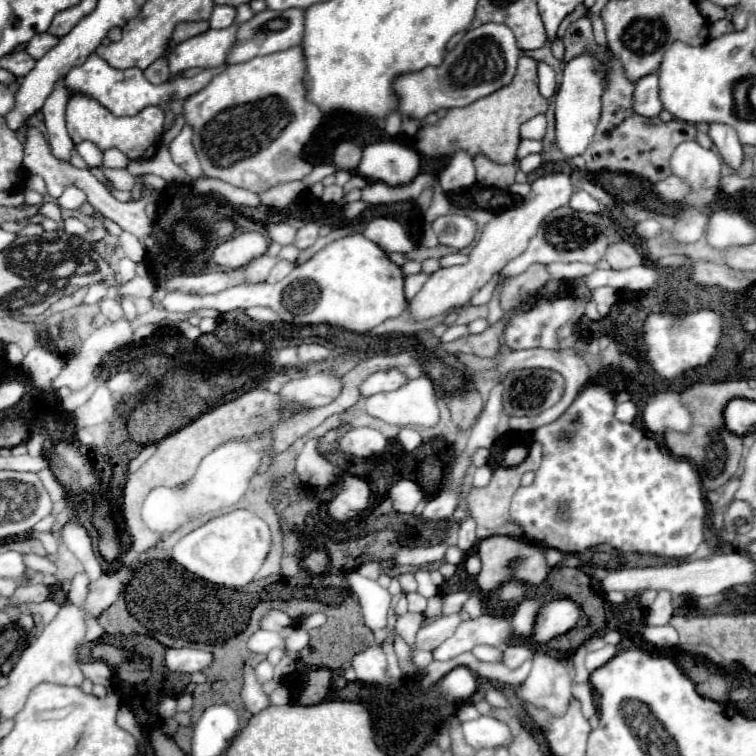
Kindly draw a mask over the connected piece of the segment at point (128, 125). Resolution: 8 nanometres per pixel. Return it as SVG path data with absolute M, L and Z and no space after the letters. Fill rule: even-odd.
M70 94L66 104L66 128L74 144L90 140L98 144L102 150L118 148L134 162L150 160L156 154L156 148L162 138L162 124L164 124L164 112L160 106L148 106L140 110L136 116L114 116L106 106L100 102L94 102L94 98L86 94Z

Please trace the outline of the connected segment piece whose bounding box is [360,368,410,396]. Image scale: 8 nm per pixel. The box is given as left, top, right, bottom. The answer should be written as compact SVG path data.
M392 368L392 370L386 370L386 372L376 372L372 374L360 388L362 396L372 396L372 394L378 394L378 392L390 392L390 390L396 390L400 388L402 384L406 384L410 378L398 370L398 368Z

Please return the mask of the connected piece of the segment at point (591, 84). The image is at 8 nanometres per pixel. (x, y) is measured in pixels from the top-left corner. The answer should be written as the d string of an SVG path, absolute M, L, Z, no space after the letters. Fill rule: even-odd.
M588 54L570 60L564 68L564 80L556 94L556 146L568 158L582 154L594 140L600 118L600 96L604 90L604 74L598 70L600 62Z

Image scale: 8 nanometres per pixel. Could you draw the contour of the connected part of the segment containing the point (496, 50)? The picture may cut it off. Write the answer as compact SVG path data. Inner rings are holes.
M482 24L474 30L468 30L460 44L444 56L440 66L428 66L420 72L400 74L392 82L394 96L398 98L398 112L406 118L416 118L424 122L424 118L440 108L456 108L468 106L474 100L496 92L498 88L510 84L516 62L520 58L520 48L516 46L514 34L504 24Z

